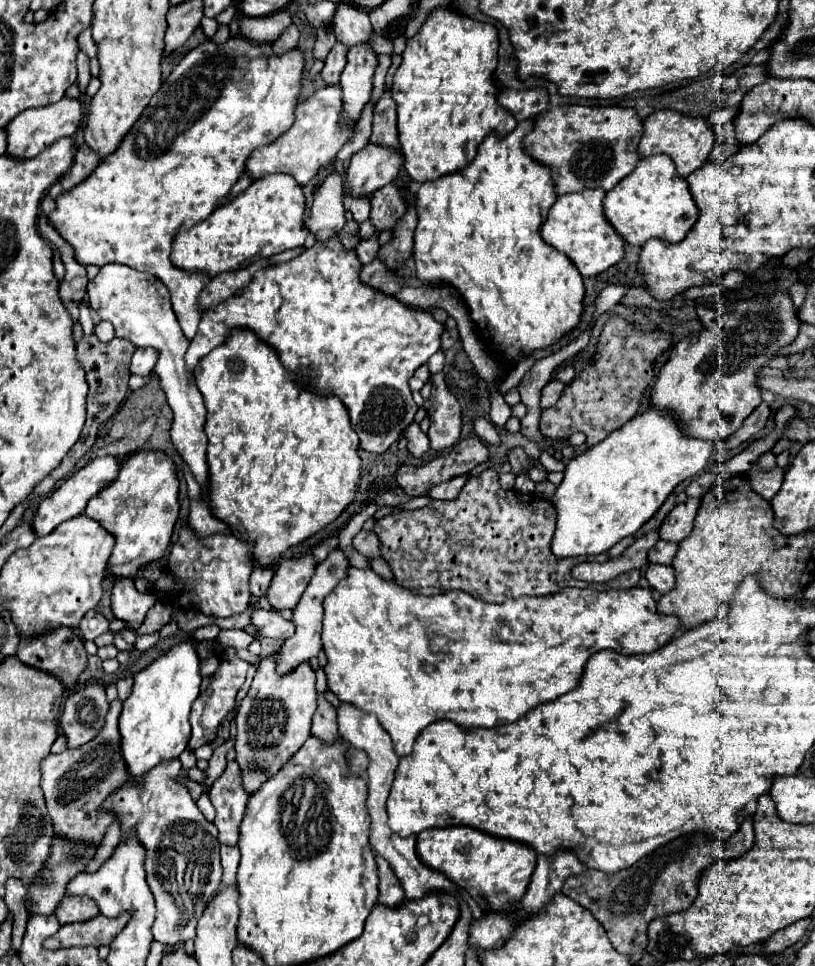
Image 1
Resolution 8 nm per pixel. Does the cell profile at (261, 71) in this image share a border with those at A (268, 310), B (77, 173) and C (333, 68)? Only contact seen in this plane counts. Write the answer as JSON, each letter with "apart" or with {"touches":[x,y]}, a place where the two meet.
{"A":{"touches":[198,327]},"B":{"touches":[86,178]},"C":"apart"}

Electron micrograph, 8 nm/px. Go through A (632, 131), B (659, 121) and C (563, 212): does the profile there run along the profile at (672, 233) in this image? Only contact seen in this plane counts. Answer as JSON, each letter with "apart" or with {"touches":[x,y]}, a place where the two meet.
{"A":{"touches":[625,177]},"B":{"touches":[671,160]},"C":{"touches":[609,222]}}

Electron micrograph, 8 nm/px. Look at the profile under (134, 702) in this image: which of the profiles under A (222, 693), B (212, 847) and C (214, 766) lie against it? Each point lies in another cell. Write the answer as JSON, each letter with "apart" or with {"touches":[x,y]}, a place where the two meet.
{"A":{"touches":[189,721]},"B":{"touches":[152,768]},"C":"apart"}

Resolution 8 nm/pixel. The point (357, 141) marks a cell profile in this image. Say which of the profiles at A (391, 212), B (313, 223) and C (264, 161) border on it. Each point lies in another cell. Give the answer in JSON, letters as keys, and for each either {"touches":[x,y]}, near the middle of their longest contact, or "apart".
{"A":"apart","B":{"touches":[339,175]},"C":{"touches":[344,144]}}

